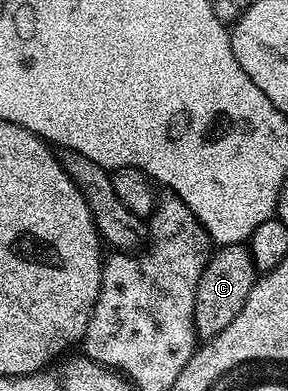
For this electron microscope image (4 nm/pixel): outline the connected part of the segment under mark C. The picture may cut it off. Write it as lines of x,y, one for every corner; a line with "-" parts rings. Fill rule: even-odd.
223,244
211,255
196,286
194,334
199,341
205,342
216,338
220,330
226,329
233,322
236,314
240,314
244,307
244,302
248,302
248,294
255,279
252,254
246,244

